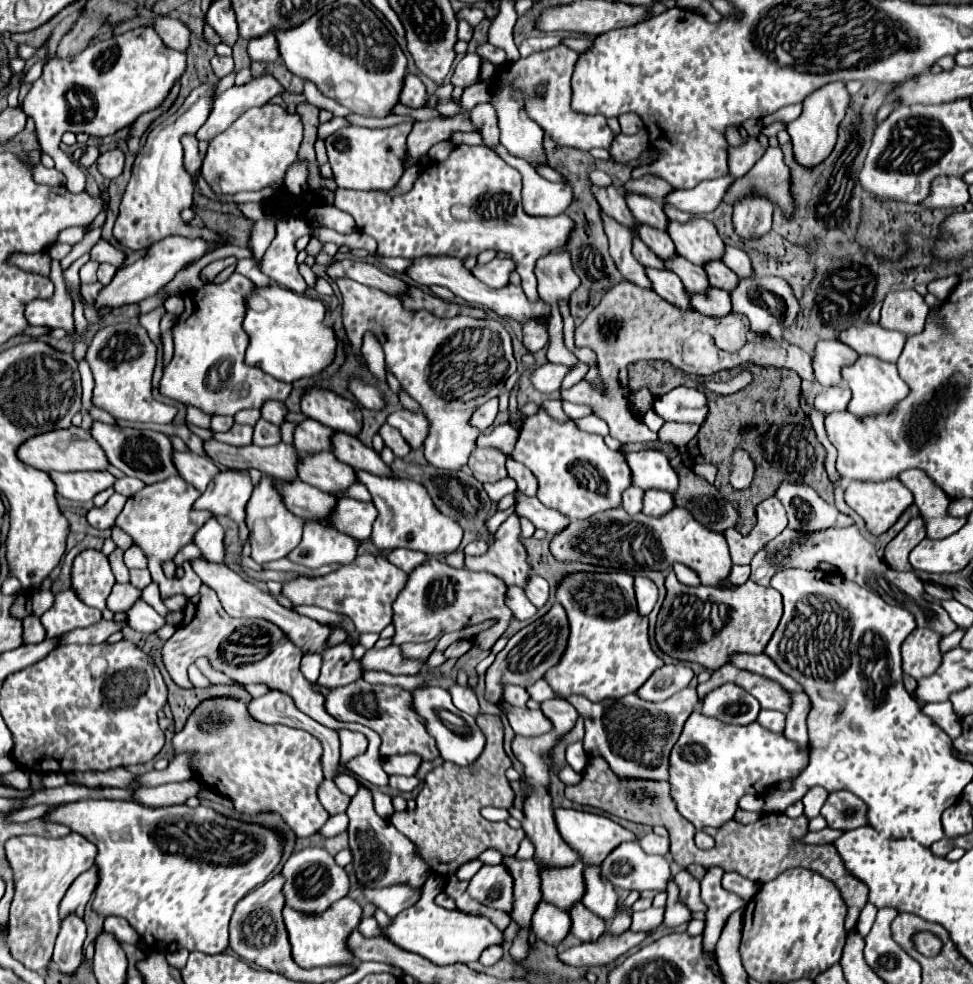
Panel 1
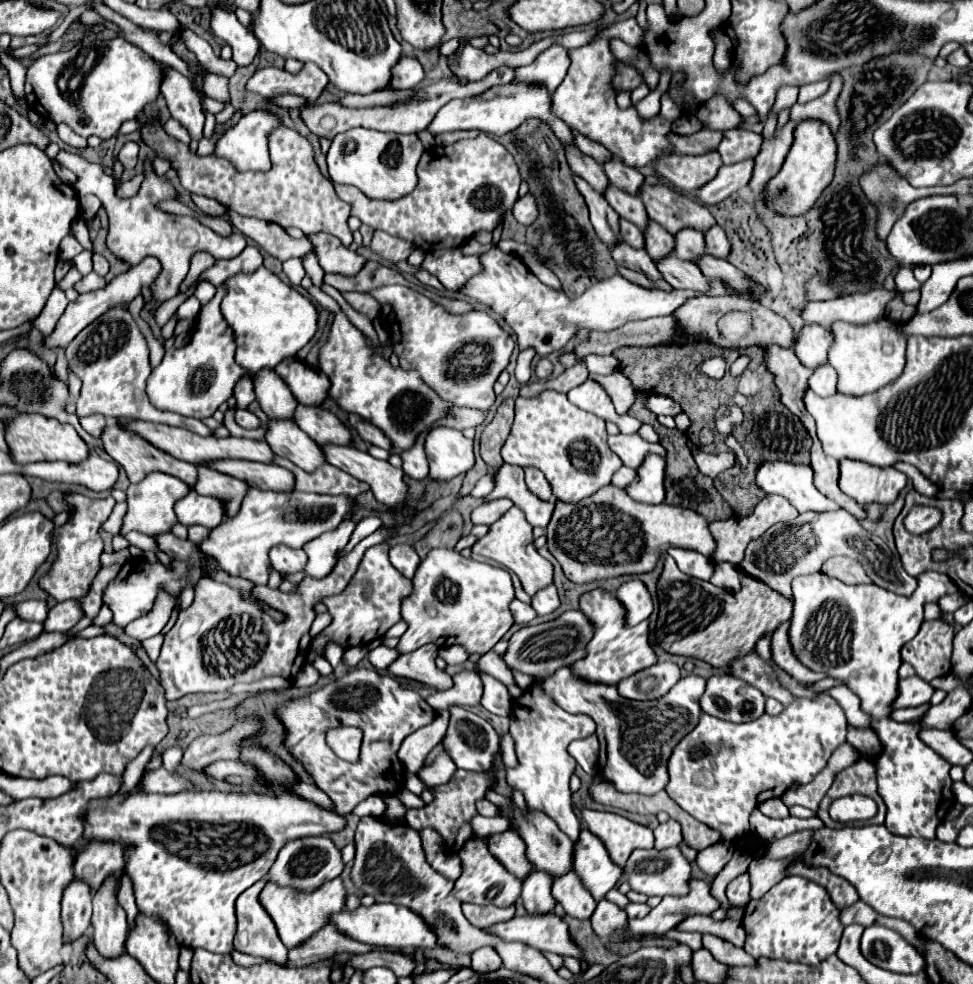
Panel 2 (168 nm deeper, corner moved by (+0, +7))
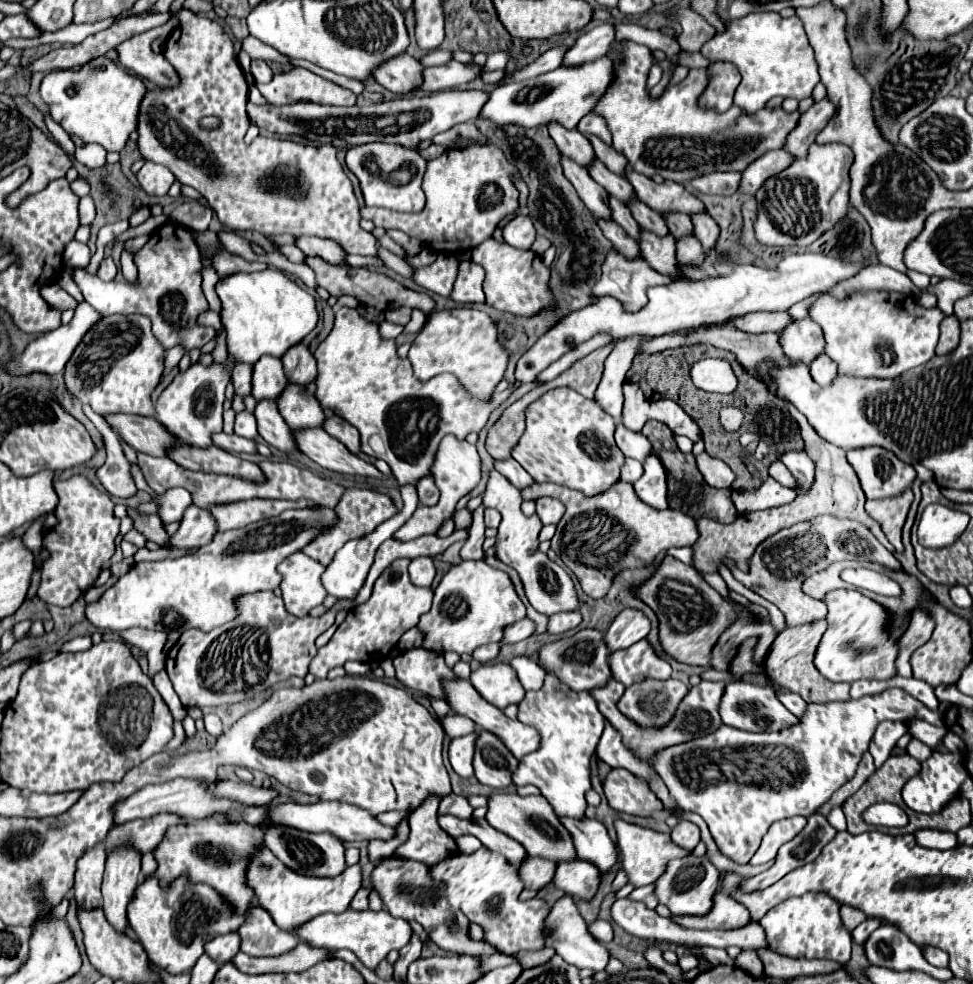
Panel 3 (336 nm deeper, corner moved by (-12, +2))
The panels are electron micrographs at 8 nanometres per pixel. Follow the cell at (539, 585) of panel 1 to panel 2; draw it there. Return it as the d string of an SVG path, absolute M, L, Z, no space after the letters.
M550 584L548 588L542 588L540 592L536 592L536 596L532 596L532 608L534 608L540 616L554 612L558 606L560 606L560 600L558 600L556 586L554 586L554 584Z

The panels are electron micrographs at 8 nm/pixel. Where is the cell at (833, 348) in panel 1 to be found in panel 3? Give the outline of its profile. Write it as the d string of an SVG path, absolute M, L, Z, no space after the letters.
M810 317L792 321L780 333L780 347L784 349L786 357L794 361L810 363L812 357L818 357L820 353L824 353L822 329Z

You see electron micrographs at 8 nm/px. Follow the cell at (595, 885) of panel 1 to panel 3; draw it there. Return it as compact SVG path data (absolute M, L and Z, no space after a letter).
M560 817L560 823L568 829L572 835L576 853L584 861L592 861L602 873L606 873L612 865L616 865L618 853L608 837L606 827L596 821L596 819L570 819L570 817Z

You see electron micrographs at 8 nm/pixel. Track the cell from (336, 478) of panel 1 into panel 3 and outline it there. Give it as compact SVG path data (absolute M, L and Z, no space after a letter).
M268 399L258 401L256 409L254 409L254 417L258 421L258 433L262 435L262 439L266 443L270 443L272 447L276 447L284 453L290 453L290 451L298 449L294 439L292 439L290 427L286 425L286 421L278 413L276 403L272 403Z

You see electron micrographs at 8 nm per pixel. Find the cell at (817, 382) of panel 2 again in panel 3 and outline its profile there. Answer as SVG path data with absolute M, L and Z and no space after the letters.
M822 353L822 357L816 357L812 363L810 363L810 373L812 373L812 379L820 385L830 385L832 379L836 377L836 363Z

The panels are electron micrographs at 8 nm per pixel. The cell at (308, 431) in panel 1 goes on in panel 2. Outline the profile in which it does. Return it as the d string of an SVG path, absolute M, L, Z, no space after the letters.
M272 370L256 372L254 386L256 386L258 404L270 418L294 420L298 402L276 372L272 372Z

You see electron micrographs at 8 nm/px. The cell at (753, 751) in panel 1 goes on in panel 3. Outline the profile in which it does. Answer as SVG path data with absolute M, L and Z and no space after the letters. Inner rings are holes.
M894 687L856 701L810 703L798 725L778 733L748 733L722 725L710 735L654 753L650 763L676 803L684 811L698 813L708 823L718 849L734 863L744 865L756 853L762 835L774 821L792 815L808 817L854 777L856 765L864 751L868 751L874 731L882 721L908 721L914 717L922 717L938 727L944 725L938 711L930 711L906 691ZM804 769L806 777L796 777ZM718 779L724 781L718 783ZM762 779L774 787L750 785Z

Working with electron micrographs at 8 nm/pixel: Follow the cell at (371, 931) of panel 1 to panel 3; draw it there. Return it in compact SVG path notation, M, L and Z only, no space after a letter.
M362 887L362 889L354 895L350 907L356 909L356 911L364 911L364 909L368 909L368 893L370 893L370 889L368 889L368 887Z

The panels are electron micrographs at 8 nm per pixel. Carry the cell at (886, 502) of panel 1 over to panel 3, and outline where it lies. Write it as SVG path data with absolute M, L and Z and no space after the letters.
M848 449L846 457L858 473L868 499L896 497L896 493L902 493L916 479L914 467L900 461L894 453L888 453L888 449Z

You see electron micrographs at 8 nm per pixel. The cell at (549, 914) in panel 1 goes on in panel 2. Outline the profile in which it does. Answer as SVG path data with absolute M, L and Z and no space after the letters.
M532 870L528 878L522 882L522 902L528 914L554 912L556 900L552 900L552 878L546 872Z

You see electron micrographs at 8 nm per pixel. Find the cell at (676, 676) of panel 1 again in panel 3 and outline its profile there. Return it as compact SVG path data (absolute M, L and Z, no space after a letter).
M646 679L624 691L622 699L618 701L618 709L640 727L662 729L668 725L668 721L672 721L686 693L688 687L682 681Z

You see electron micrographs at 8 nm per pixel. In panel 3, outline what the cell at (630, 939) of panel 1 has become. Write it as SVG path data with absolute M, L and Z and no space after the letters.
M726 893L714 895L714 907L704 917L672 917L678 925L688 929L740 929L752 923L752 917L744 905L728 897Z

